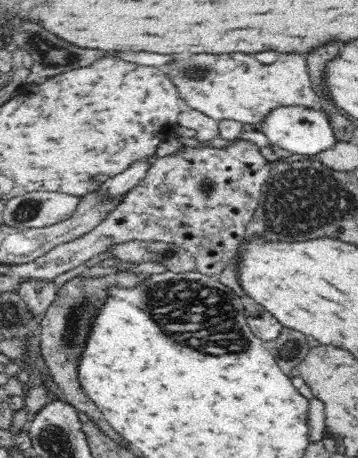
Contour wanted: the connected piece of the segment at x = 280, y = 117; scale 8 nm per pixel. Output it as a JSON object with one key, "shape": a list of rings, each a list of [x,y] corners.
{"shape":[[[280,107],[272,110],[261,121],[260,131],[266,135],[271,145],[276,145],[280,149],[286,149],[286,151],[290,151],[293,154],[298,153],[298,155],[314,155],[332,147],[337,142],[334,129],[330,125],[326,112],[322,112],[317,107],[312,109]]]}

